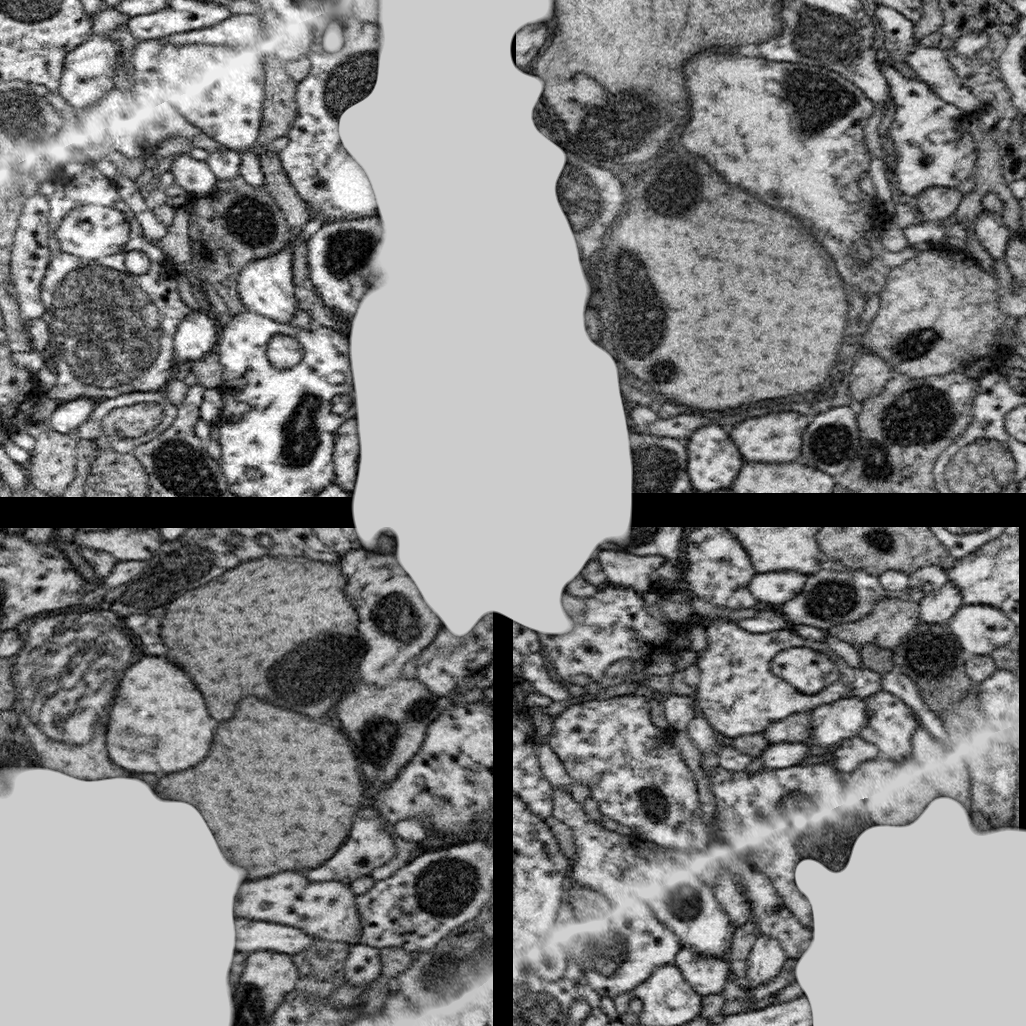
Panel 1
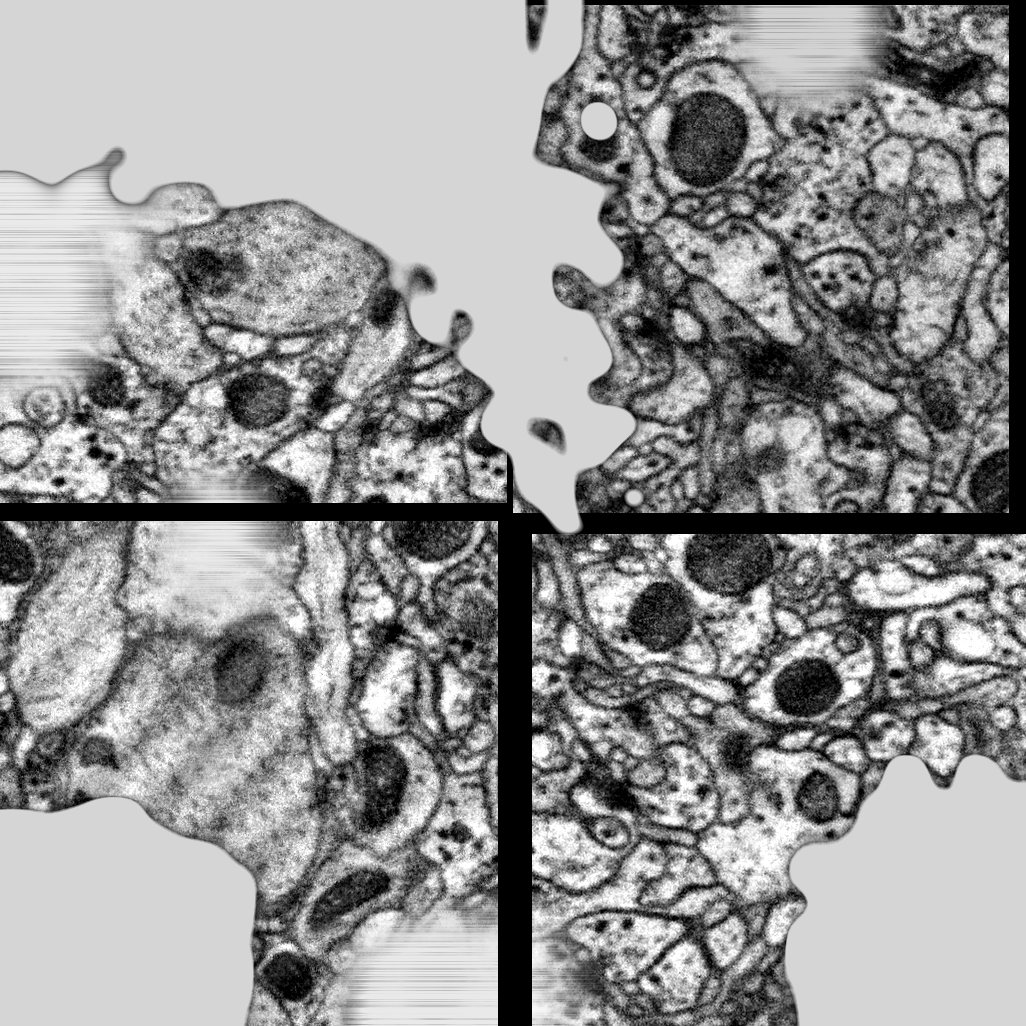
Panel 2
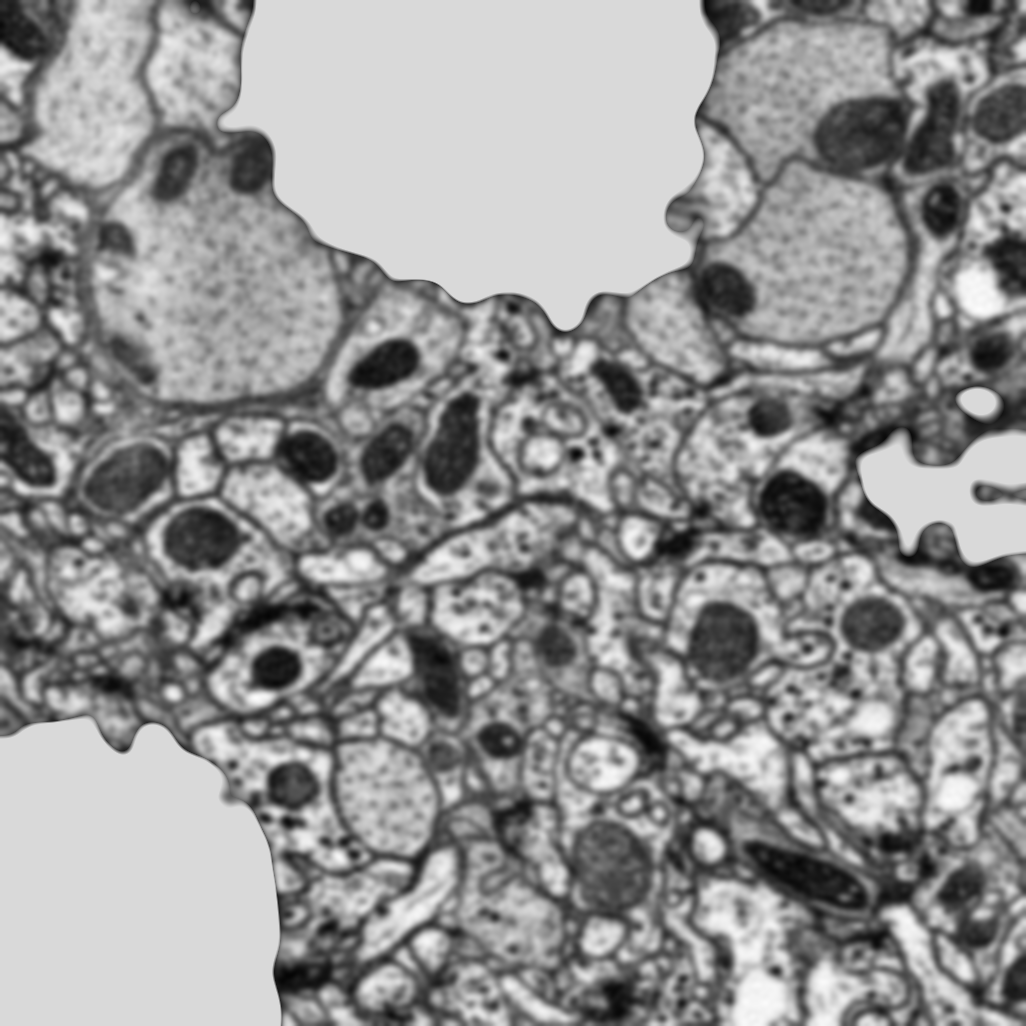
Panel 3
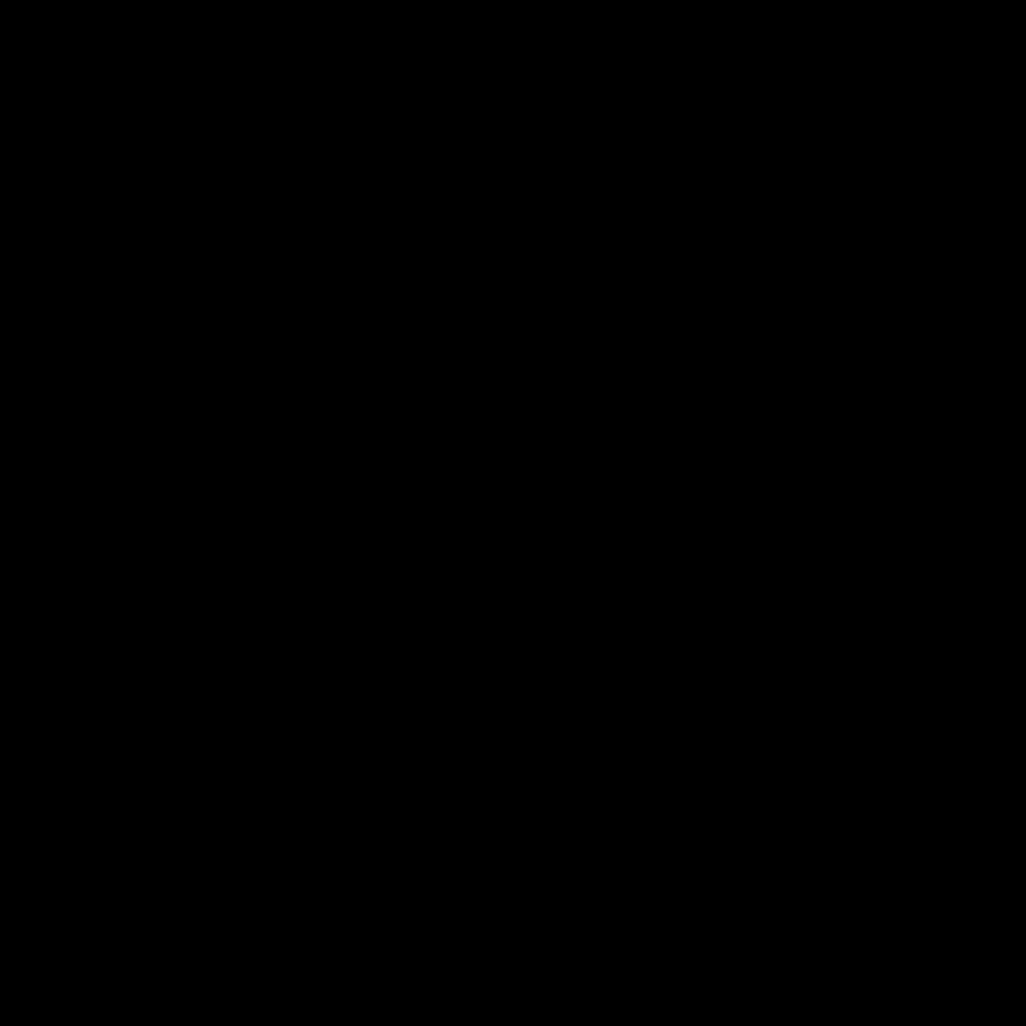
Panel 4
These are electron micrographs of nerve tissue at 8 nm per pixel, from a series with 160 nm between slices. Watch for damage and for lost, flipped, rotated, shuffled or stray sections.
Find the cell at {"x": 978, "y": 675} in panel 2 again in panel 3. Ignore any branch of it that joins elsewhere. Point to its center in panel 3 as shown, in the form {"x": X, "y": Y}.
{"x": 392, "y": 663}

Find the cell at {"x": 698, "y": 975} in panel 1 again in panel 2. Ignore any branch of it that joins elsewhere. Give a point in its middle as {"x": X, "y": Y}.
{"x": 724, "y": 944}

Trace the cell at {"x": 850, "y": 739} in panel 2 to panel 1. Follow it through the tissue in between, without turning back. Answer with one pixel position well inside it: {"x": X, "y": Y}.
{"x": 778, "y": 756}

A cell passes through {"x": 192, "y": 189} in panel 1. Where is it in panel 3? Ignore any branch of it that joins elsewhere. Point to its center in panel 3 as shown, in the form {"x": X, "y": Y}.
{"x": 678, "y": 703}

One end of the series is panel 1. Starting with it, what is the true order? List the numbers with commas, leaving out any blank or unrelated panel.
1, 3, 2

